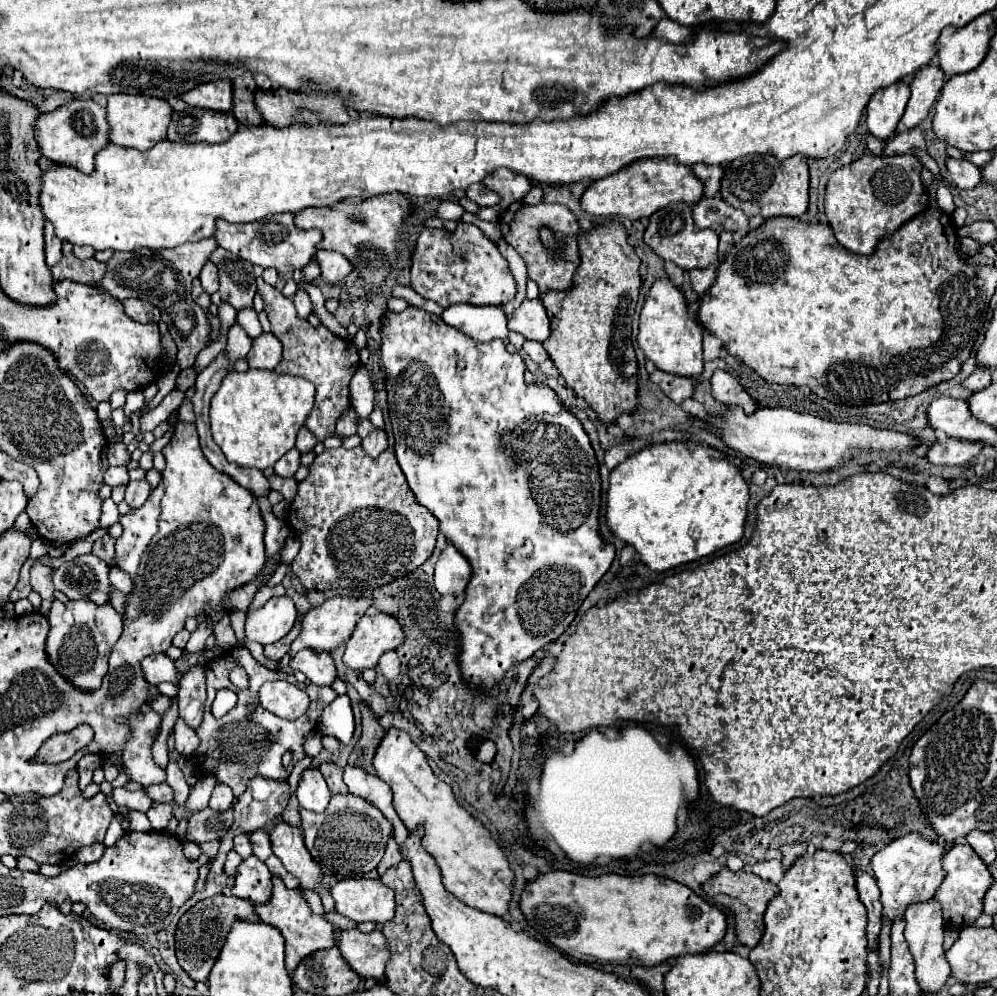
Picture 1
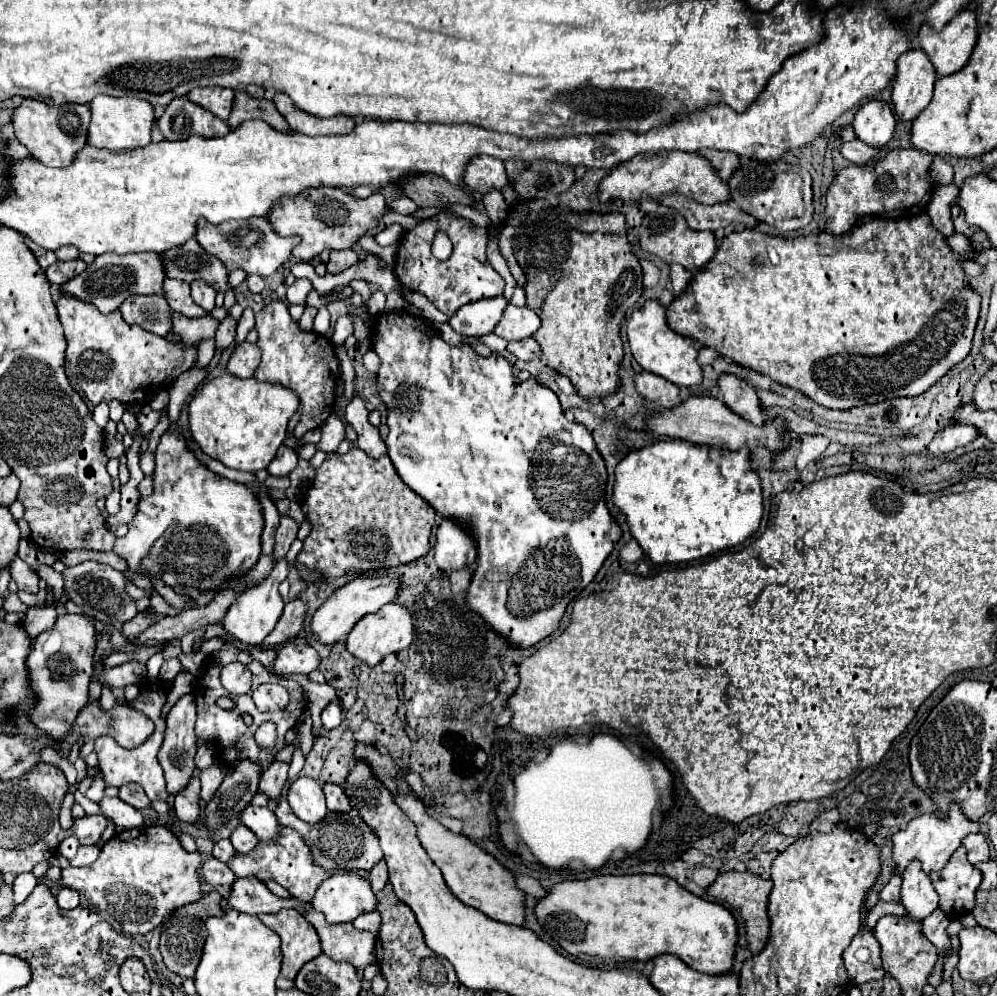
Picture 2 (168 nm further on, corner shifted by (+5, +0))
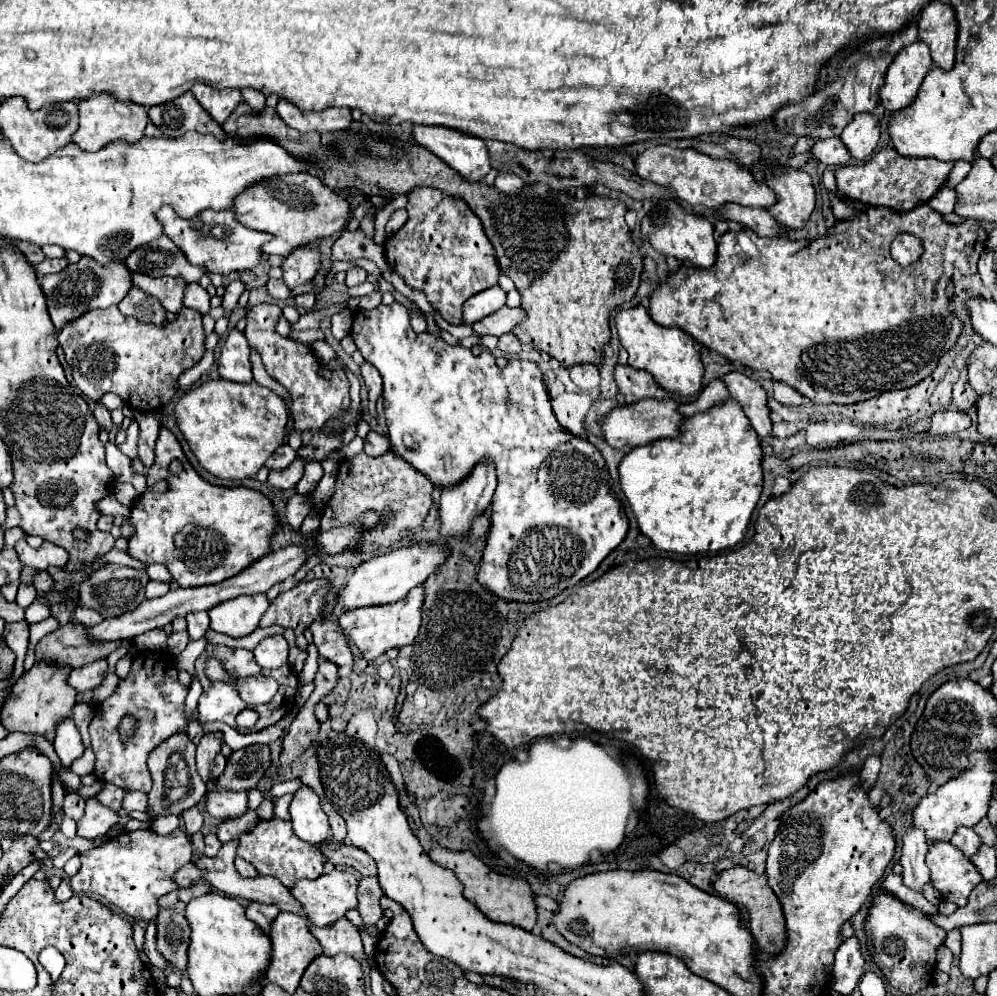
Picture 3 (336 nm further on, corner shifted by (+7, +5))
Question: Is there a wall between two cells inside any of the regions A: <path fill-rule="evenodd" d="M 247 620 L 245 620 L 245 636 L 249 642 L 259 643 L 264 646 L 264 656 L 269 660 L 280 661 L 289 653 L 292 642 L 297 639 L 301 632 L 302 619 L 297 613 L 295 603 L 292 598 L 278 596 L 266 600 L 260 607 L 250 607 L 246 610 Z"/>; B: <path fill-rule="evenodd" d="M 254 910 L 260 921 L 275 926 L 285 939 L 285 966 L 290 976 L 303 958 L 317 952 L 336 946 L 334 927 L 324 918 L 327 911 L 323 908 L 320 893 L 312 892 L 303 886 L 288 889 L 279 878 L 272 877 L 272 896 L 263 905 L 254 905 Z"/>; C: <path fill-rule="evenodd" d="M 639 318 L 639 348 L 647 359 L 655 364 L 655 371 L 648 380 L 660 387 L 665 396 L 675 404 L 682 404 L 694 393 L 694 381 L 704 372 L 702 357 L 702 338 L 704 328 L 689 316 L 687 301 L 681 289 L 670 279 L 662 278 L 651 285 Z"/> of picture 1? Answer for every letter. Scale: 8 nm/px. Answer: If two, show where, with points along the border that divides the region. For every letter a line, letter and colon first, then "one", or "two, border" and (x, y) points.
A: two, border (299, 617), (285, 635), (264, 647)
B: two, border (297, 888), (308, 907), (315, 914), (323, 918)
C: two, border (656, 369), (658, 368), (694, 380)

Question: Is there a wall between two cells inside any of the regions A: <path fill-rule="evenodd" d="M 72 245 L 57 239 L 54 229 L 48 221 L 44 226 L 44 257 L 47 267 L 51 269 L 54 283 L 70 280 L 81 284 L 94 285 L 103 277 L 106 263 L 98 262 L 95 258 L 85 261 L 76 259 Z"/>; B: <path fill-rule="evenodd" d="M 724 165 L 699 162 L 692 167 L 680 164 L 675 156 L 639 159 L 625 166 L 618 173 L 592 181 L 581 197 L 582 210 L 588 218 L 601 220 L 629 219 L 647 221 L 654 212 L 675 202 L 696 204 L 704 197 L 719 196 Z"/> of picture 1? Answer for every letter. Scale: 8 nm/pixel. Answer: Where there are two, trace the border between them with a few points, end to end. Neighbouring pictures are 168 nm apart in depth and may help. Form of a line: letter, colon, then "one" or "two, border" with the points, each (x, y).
A: two, border (62, 242), (61, 259), (50, 268)
B: two, border (692, 167), (693, 173), (702, 182), (704, 196)

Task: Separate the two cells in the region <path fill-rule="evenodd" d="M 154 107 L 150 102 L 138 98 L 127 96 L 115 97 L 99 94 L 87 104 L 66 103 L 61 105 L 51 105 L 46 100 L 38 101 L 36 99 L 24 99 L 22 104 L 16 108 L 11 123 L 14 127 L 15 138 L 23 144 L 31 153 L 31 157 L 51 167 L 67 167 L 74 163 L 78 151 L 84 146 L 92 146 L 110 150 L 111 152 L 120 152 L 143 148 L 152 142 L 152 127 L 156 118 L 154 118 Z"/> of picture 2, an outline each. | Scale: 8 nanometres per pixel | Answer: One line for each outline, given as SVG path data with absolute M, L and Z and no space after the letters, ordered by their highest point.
M99 94L89 102L91 110L91 122L88 127L87 145L93 148L120 152L143 148L152 142L152 127L154 118L154 107L150 102L127 96L115 97Z
M24 99L16 108L11 123L15 138L31 153L31 157L51 167L67 167L74 163L78 151L87 146L88 127L91 122L89 103L51 105L46 100Z

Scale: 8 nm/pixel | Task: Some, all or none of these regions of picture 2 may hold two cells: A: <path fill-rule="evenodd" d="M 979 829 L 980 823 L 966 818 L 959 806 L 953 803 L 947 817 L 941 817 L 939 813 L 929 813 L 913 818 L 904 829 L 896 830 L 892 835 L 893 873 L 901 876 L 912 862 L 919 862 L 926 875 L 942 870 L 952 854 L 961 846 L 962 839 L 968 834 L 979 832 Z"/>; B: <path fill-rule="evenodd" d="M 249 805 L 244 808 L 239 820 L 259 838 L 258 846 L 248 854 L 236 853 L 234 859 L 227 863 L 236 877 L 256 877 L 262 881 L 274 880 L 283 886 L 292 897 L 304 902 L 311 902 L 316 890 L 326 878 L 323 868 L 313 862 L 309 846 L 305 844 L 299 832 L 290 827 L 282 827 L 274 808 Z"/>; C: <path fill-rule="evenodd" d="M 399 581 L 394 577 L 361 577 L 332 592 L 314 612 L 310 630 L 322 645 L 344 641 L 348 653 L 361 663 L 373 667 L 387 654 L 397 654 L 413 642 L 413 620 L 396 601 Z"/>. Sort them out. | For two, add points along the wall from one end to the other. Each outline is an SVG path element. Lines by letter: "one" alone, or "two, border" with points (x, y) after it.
A: one
B: two, border (283, 827), (274, 840), (259, 841)
C: two, border (395, 601), (389, 601), (375, 611), (364, 615), (349, 630), (345, 641)

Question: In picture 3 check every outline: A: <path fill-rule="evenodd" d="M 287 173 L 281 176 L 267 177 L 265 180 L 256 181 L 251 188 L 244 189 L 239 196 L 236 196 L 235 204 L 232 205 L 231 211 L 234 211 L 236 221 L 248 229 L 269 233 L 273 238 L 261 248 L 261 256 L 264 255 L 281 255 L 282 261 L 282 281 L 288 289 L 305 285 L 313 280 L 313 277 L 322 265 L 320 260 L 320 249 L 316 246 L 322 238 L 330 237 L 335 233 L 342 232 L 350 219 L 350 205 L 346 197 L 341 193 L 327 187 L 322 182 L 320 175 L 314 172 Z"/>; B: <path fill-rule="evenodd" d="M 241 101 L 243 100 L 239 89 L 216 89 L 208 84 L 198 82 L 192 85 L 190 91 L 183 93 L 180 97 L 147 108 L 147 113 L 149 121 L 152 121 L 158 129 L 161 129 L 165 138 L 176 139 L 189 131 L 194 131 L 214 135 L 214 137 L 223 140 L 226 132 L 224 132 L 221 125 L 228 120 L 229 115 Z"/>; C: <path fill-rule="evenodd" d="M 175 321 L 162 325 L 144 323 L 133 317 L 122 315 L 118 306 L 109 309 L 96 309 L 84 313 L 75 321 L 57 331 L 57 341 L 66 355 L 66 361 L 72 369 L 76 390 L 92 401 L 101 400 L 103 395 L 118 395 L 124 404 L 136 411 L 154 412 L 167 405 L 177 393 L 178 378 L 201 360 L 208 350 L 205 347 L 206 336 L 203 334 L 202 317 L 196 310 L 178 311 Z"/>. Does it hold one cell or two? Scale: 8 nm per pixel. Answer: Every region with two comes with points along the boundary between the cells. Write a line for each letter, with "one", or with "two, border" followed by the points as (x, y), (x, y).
A: two, border (315, 245), (313, 243), (301, 244), (283, 256)
B: two, border (191, 91), (197, 102), (220, 126)
C: one

